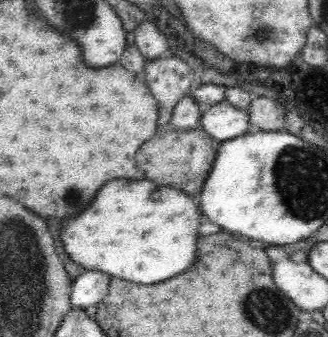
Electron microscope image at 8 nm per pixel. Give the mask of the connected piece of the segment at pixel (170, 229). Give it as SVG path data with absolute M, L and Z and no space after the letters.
M148 178L140 181L118 179L108 181L94 203L80 215L76 221L68 221L62 231L64 249L74 262L88 270L98 270L112 277L120 277L140 285L152 285L166 279L172 279L184 273L196 261L198 253L198 229L200 229L200 207L196 197L191 197L184 190L168 185L158 185Z

